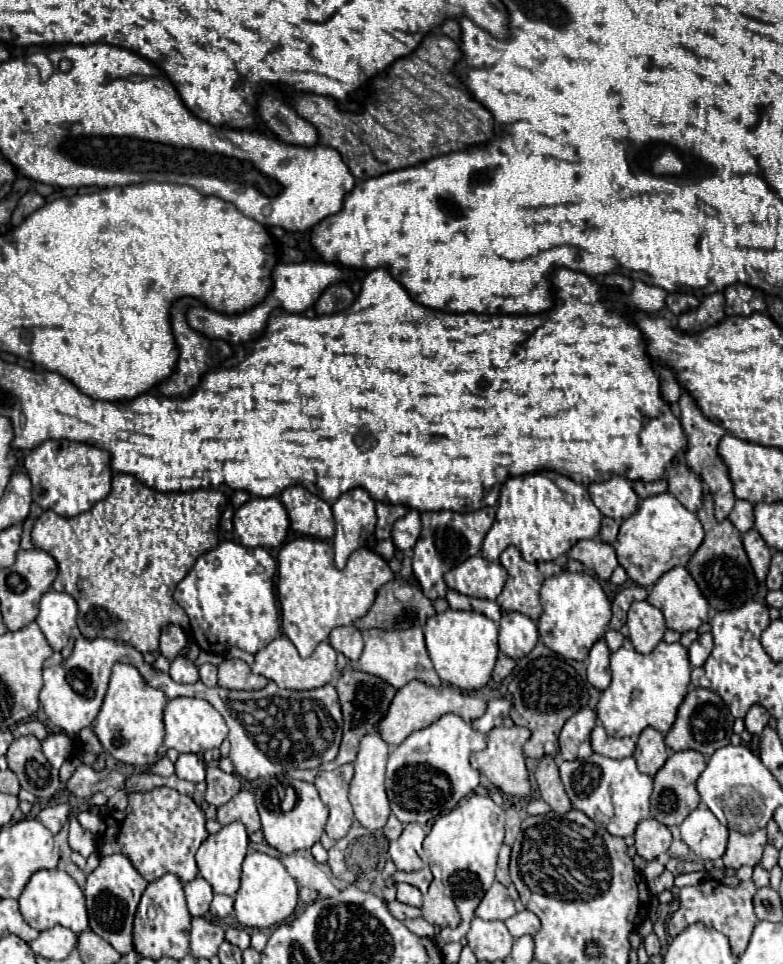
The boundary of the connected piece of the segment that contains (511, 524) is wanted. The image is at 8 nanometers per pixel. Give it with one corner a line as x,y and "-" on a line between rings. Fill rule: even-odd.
554,471
510,477
500,489
496,519
484,537
482,557
496,561
506,547
514,545
528,563
556,561
580,539
594,539
600,531
600,523
602,515
584,485

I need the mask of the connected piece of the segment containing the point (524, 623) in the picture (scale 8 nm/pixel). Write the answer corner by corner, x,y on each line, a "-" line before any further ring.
516,611
502,613
498,635
500,651
504,651
512,659
520,659
534,649
536,641
538,641
538,629
530,617

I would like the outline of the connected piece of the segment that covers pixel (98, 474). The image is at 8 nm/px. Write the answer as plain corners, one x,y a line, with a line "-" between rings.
46,441
24,457
24,467
32,481
32,501
42,509
52,509
62,517
76,517
90,511
94,503
110,493
112,469
110,453
86,443
74,441

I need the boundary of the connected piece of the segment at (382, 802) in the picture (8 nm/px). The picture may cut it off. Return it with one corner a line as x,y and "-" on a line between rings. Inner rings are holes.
380,733
366,735
360,741
360,751
354,761
354,779
350,783
350,803
354,807
356,819
366,827
366,829
382,829
390,817
390,803
386,797
386,787
384,787
384,773
386,773
386,759
388,759
390,747
388,743
380,737

